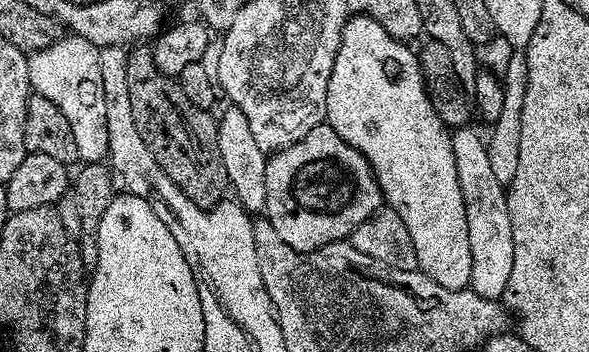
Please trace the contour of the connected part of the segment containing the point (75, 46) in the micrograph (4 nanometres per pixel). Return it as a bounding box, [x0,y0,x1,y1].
[29,34,108,163]

